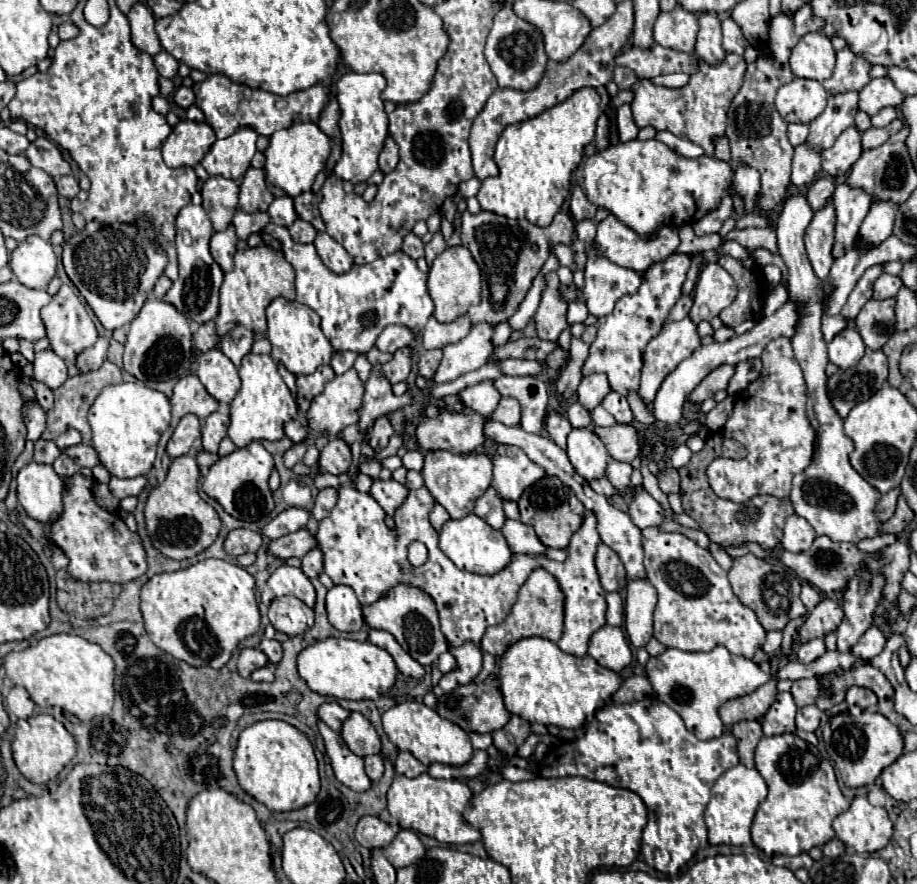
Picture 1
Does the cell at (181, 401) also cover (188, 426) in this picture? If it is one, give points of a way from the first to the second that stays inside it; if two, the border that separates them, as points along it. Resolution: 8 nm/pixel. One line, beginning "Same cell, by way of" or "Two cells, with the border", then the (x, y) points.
Two cells, with the border (166, 453), (167, 443), (175, 432), (179, 421), (185, 415), (193, 414), (202, 422)

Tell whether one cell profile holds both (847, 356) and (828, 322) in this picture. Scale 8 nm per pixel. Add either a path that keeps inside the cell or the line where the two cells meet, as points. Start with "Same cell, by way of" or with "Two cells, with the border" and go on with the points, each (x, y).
Two cells, with the border (828, 344), (833, 340), (833, 337), (837, 336), (837, 333), (841, 333), (841, 331), (843, 331), (843, 329), (846, 329), (850, 324)

